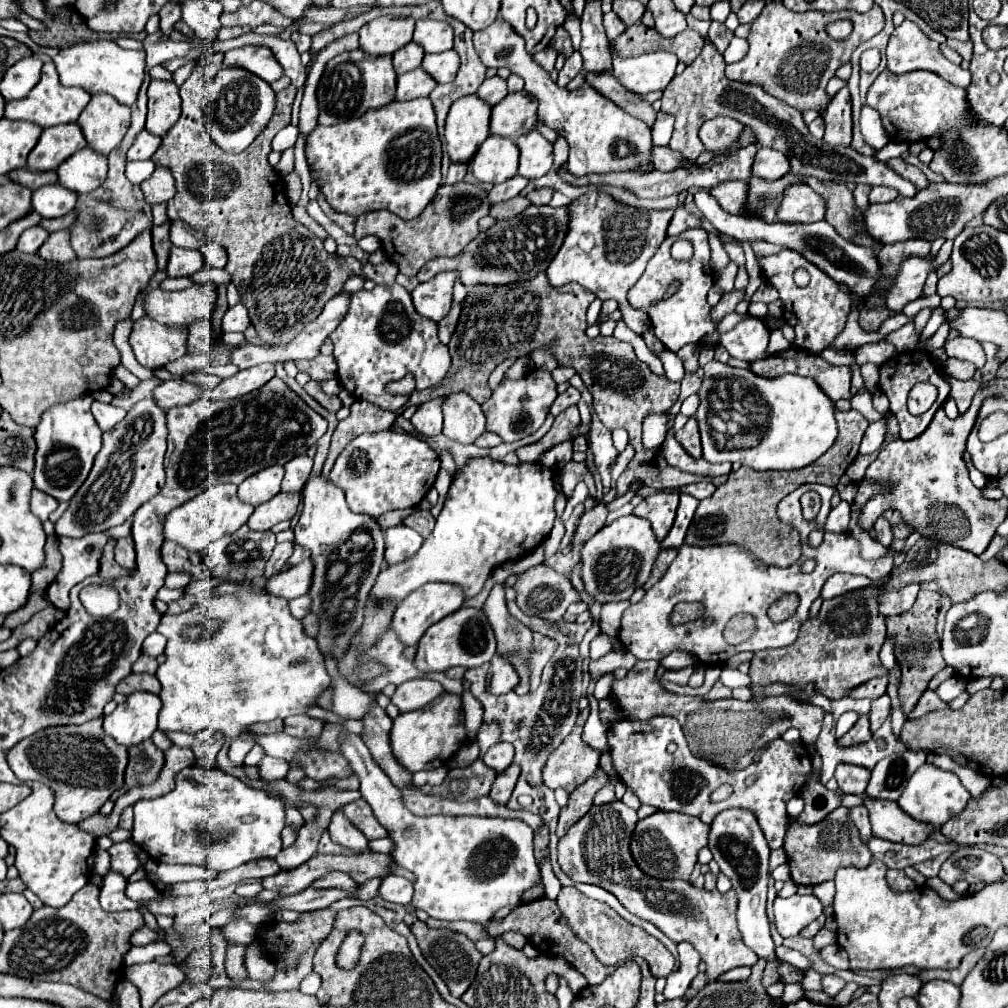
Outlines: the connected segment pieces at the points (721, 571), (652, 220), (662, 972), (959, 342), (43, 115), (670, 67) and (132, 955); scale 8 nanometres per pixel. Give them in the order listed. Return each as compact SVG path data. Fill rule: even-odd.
M805 483L805 485L797 487L795 491L791 491L787 497L783 497L779 501L779 505L777 505L779 519L787 524L795 523L795 529L799 531L801 545L803 545L803 555L799 557L799 561L795 565L791 565L787 569L767 567L767 565L759 563L755 557L751 557L747 551L743 551L743 547L735 547L735 545L709 545L709 547L683 545L683 547L679 547L675 561L671 563L667 573L661 577L661 581L655 583L637 605L629 605L627 611L623 613L619 641L637 659L661 661L671 651L687 651L693 657L701 659L701 663L707 663L707 665L721 665L731 655L735 655L739 651L763 651L763 649L771 649L771 647L789 647L789 645L793 645L797 635L799 635L799 627L809 619L811 603L819 597L821 587L823 587L827 577L831 577L833 573L855 573L855 575L865 575L865 577L877 581L877 579L887 577L891 573L891 569L893 569L893 559L891 557L883 557L883 559L873 561L873 563L863 561L859 557L859 545L853 541L853 537L849 533L825 531L823 543L817 549L807 547L807 535L813 529L823 529L825 527L825 519L827 519L827 513L829 513L833 491L835 489L827 487L827 485ZM811 489L819 491L819 495L823 499L823 505L821 505L819 515L813 521L805 521L801 517L799 497L805 491L811 491ZM807 559L815 559L817 567L815 567L813 573L805 575L805 573L799 571L799 567ZM783 593L797 593L799 595L799 609L787 623L777 625L777 623L769 621L767 609ZM681 601L685 601L685 603L701 603L705 607L705 613L703 613L703 617L699 617L695 621L671 627L669 625L671 609ZM735 613L753 615L755 631L753 631L753 637L747 639L745 643L727 645L727 641L723 639L723 627L731 619L731 615L735 615ZM707 619L711 619L711 625L703 627L703 621L707 621Z
M589 191L571 203L571 231L563 241L563 247L547 267L547 277L553 287L569 281L577 281L587 291L595 293L599 299L617 299L623 311L623 321L631 329L643 335L649 327L649 317L643 311L631 307L627 301L627 291L645 271L647 261L659 249L665 239L667 225L673 211L641 211L613 201L609 195L599 191Z
M563 887L557 897L557 905L559 905L563 917L569 921L569 927L573 929L573 933L591 947L591 951L595 953L595 957L601 963L617 965L617 963L627 961L629 957L645 957L653 975L667 977L673 971L675 957L667 951L667 947L659 939L655 939L647 931L643 931L641 927L627 923L607 903L601 903L601 901L595 901L595 899L583 895L577 887Z
M955 337L949 343L945 343L945 351L947 355L953 355L957 359L965 359L971 361L977 369L983 367L985 363L985 353L979 341L975 339L967 339L967 337Z
M49 61L41 69L41 79L39 83L29 91L25 99L19 101L9 101L5 105L5 117L7 119L23 119L37 123L39 127L53 127L53 125L63 125L63 123L75 123L81 115L81 111L87 107L91 95L79 87L63 87L59 83L59 75L55 71L55 65Z
M665 51L645 53L631 59L613 59L613 77L631 93L645 95L663 91L675 75L677 57Z
M161 941L161 943L149 943L143 947L131 947L131 951L125 955L125 965L135 965L135 963L149 963L155 961L155 957L159 955L169 955L171 947Z

